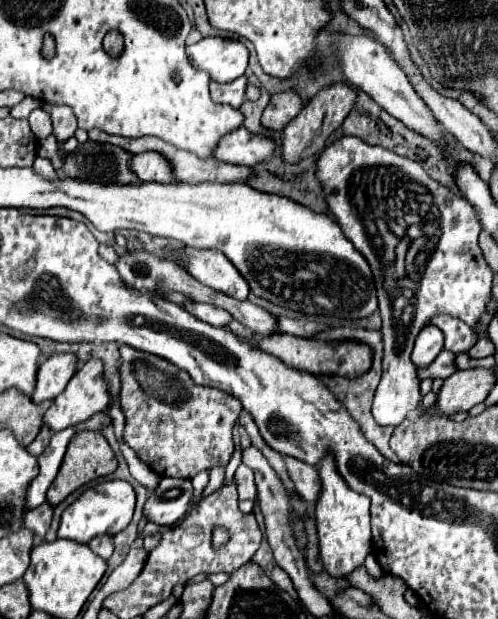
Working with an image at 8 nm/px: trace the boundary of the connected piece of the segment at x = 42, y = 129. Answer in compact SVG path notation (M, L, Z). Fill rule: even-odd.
M35 109L28 117L29 125L31 125L31 131L35 133L35 137L41 141L45 139L51 131L53 131L53 125L51 125L51 115L45 111L45 109Z

